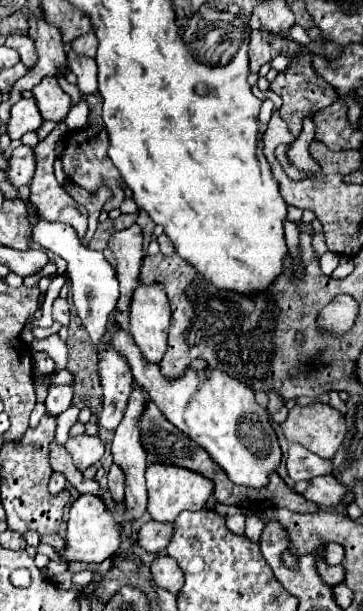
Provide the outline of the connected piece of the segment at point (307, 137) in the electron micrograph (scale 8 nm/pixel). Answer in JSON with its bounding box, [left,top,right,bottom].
[289,114,317,178]

